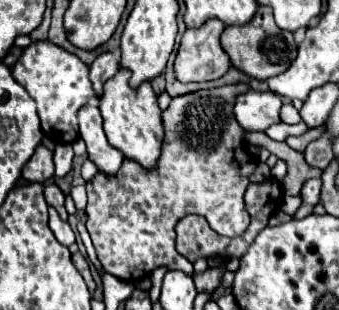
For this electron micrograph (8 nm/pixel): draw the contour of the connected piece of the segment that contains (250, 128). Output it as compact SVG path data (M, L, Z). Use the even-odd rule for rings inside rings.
M253 88L239 94L233 106L235 120L245 132L265 132L271 124L279 122L279 110L281 98L275 92L259 92Z

